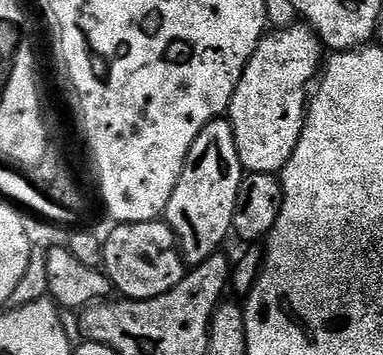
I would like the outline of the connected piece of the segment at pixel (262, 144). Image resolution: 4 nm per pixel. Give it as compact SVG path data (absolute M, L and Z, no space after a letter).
M307 24L272 29L259 41L237 84L237 92L233 92L229 111L237 152L247 174L278 175L289 156L293 156L293 148L297 148L297 140L301 140L303 122L307 119L309 91L324 58L325 47Z

